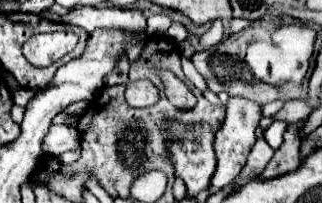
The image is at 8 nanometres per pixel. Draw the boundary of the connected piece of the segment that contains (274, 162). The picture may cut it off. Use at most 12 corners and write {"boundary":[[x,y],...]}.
{"boundary":[[296,124],[284,132],[282,146],[260,178],[276,178],[300,164]]}

